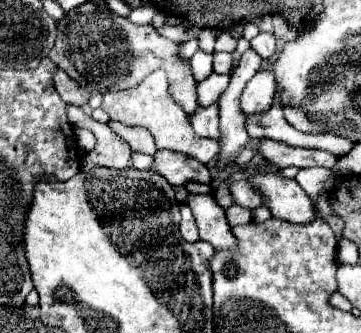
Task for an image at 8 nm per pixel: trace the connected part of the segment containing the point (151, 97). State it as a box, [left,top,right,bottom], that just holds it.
[101,70,217,164]

